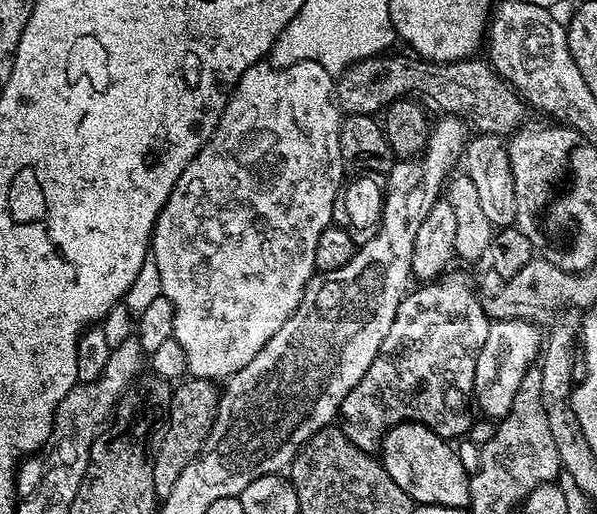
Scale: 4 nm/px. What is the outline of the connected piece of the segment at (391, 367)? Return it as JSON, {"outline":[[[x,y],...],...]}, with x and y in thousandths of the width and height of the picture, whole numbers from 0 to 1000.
{"outline":[[[765,554],[752,586],[744,586],[739,578],[685,574],[668,589],[662,628],[655,628],[655,644],[648,660],[642,660],[642,675],[628,691],[621,714],[615,714],[608,737],[601,737],[581,776],[575,776],[568,798],[570,835],[595,870],[611,881],[630,883],[647,842],[677,819],[712,827],[747,854],[772,850],[791,831],[792,804],[796,805],[792,747],[797,698],[814,665],[822,626],[809,605],[804,584],[779,586],[784,570],[782,556]]]}

